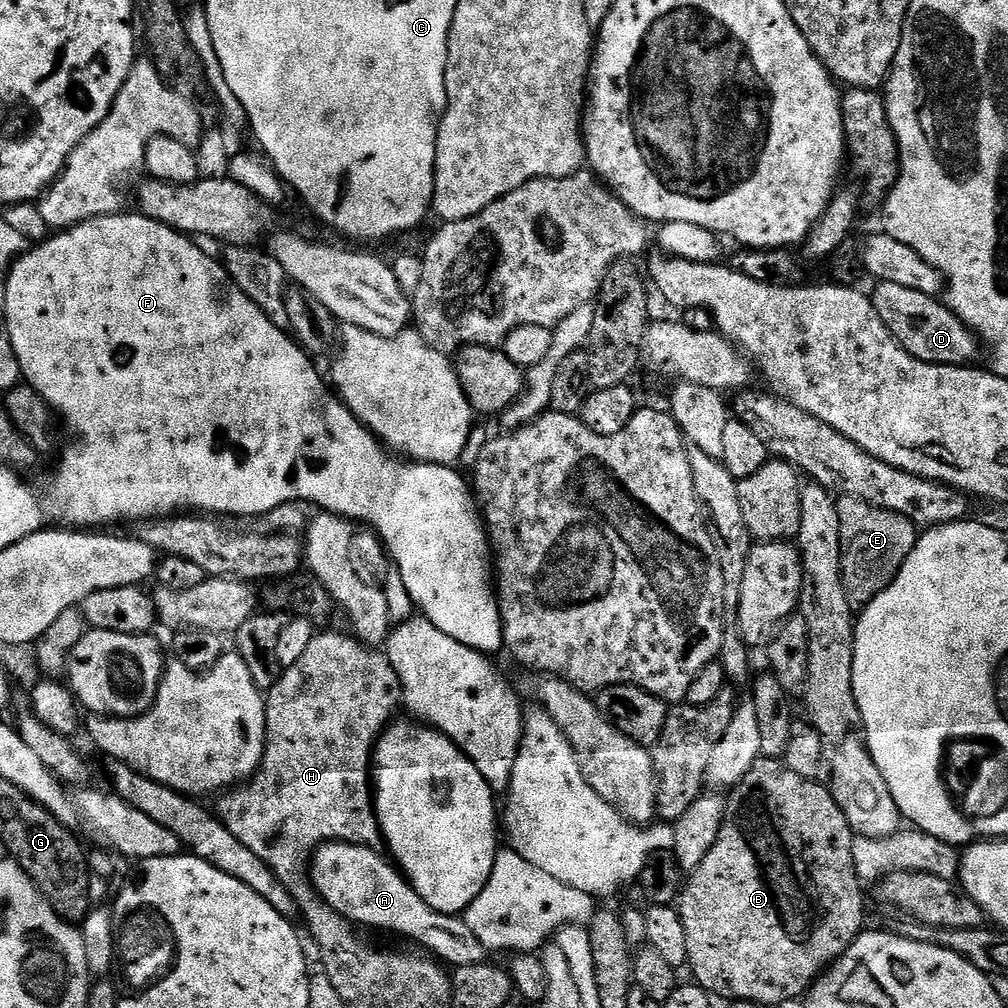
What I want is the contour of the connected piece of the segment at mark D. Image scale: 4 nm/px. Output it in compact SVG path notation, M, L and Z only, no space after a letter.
M880 282L870 292L874 310L878 310L878 318L886 322L890 334L914 358L927 364L958 364L968 366L976 356L977 333L966 327L954 315L947 303L935 296L918 294L918 290L906 290L906 286L898 286L898 282Z

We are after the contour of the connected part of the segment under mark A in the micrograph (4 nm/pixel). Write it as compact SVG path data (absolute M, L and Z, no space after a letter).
M332 840L329 844L322 844L312 853L312 884L327 904L338 910L338 914L352 921L353 925L365 924L366 927L377 928L380 932L393 932L396 936L405 936L406 939L421 944L425 948L423 951L431 954L439 963L453 969L485 963L486 949L482 942L478 942L478 938L474 938L474 930L470 930L468 923L460 916L442 914L434 910L434 906L426 906L426 902L422 902L414 886L409 884L407 876L387 855L384 857L379 852L376 848L367 848L365 844L348 844L345 840Z

